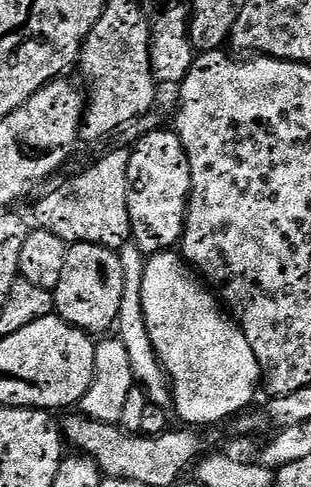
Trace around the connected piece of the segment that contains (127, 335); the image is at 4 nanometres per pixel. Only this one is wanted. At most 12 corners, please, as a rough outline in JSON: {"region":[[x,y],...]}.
{"region":[[119,248],[124,296],[118,338],[133,380],[151,402],[171,408],[168,372],[144,320],[145,256]]}

